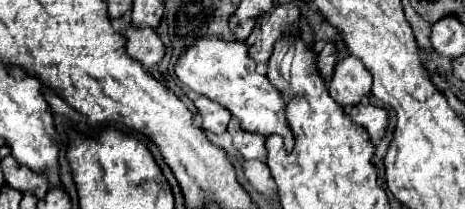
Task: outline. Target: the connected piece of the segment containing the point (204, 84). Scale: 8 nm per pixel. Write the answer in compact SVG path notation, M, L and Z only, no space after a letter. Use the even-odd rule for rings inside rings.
M213 35L199 37L191 47L183 51L183 55L175 63L175 75L181 83L185 83L191 91L209 97L231 111L241 121L241 127L253 133L283 135L285 149L293 149L293 133L285 119L287 99L275 89L265 75L257 73L255 61L247 53L247 45L241 41L223 41ZM277 127L277 129L271 129Z

